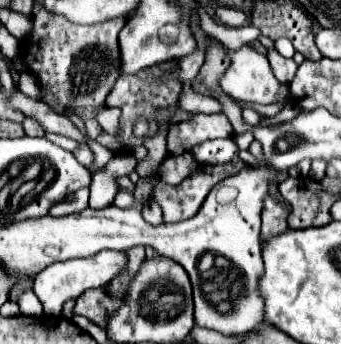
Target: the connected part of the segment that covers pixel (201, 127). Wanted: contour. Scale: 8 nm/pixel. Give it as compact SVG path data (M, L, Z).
M194 114L190 120L168 130L168 152L188 152L202 140L226 138L232 134L234 128L224 114Z

